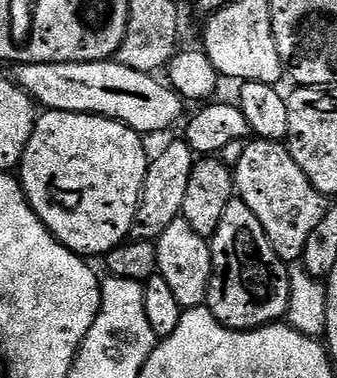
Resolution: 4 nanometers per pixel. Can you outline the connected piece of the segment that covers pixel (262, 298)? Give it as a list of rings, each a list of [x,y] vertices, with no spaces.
[[[239,199],[227,203],[223,219],[209,246],[213,274],[209,280],[207,308],[220,325],[229,329],[258,329],[280,322],[289,302],[289,265],[275,255],[259,219]]]

